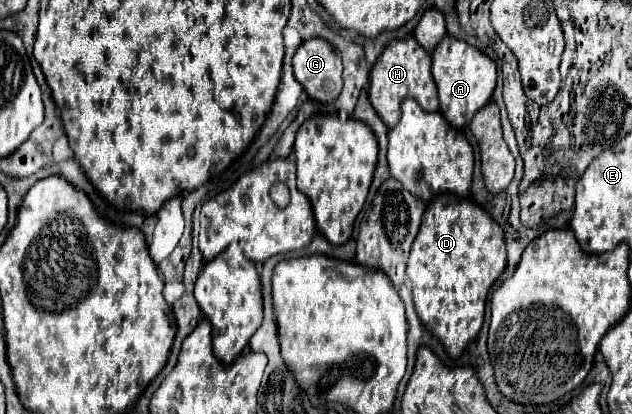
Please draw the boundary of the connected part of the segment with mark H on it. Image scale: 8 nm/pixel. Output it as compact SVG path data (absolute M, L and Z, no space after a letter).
M414 36L392 40L370 72L368 98L388 128L400 120L400 106L406 98L414 98L426 112L438 110L438 92L432 80L432 56L416 42Z

